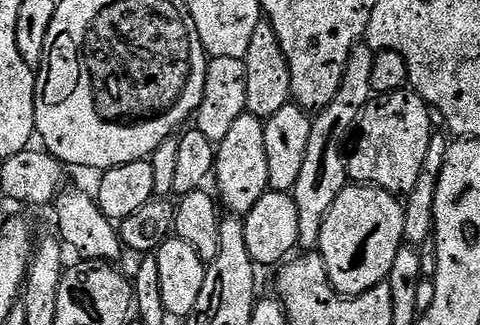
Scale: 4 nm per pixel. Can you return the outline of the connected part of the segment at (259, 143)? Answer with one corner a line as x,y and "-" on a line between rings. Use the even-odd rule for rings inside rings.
245,111
234,120
233,127
218,143
214,181
217,181
215,192
218,194
219,204
226,205
228,211
234,215
248,213
254,207
254,203
258,203
258,199
262,199
262,195
269,192
269,175
264,121

